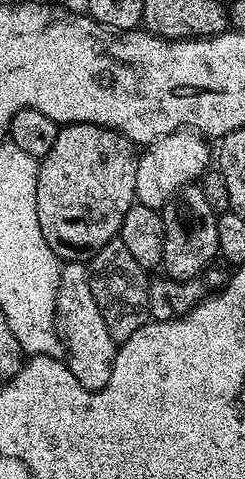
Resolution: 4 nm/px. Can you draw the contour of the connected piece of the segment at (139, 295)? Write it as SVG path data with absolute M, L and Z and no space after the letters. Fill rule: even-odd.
M120 240L109 242L94 251L88 262L90 275L88 284L92 288L92 297L96 299L96 308L100 308L100 316L104 316L104 324L108 324L108 332L113 336L115 343L127 342L136 332L151 321L148 308L148 288L151 275L141 266L136 264L132 252L124 248Z

